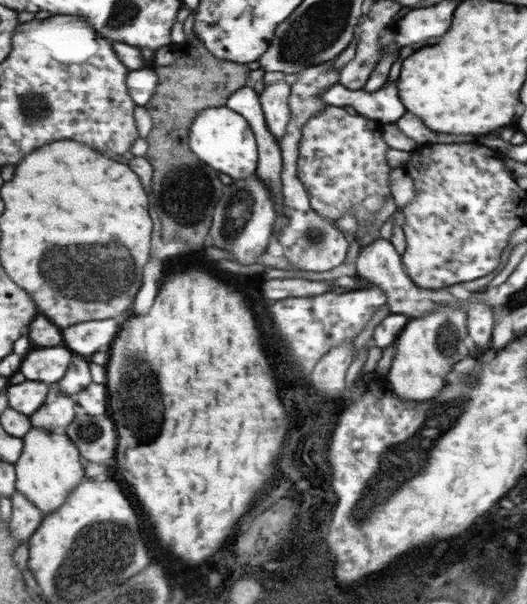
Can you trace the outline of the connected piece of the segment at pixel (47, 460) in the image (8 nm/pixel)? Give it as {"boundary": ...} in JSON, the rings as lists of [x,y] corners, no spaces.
{"boundary":[[[33,428],[25,436],[25,451],[17,464],[17,470],[17,490],[20,490],[28,500],[32,500],[46,516],[64,506],[70,494],[86,478],[86,468],[82,464],[79,446],[69,434],[46,428]]]}

